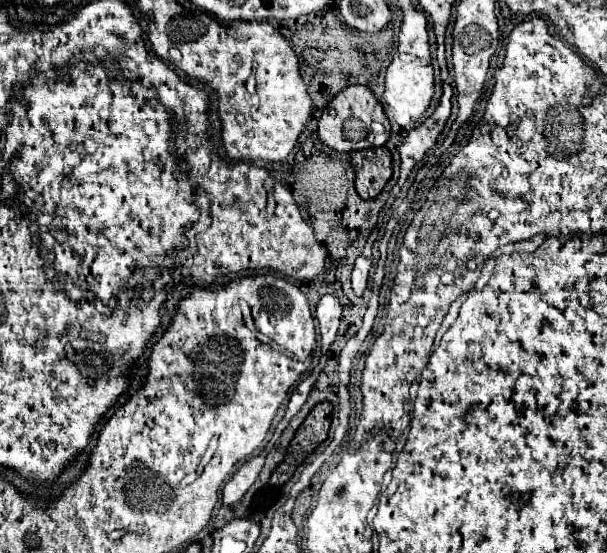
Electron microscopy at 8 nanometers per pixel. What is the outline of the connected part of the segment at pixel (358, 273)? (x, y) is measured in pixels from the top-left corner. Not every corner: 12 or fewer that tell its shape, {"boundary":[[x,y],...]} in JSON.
{"boundary":[[371,249],[357,257],[353,267],[353,291],[361,295],[371,269]]}

